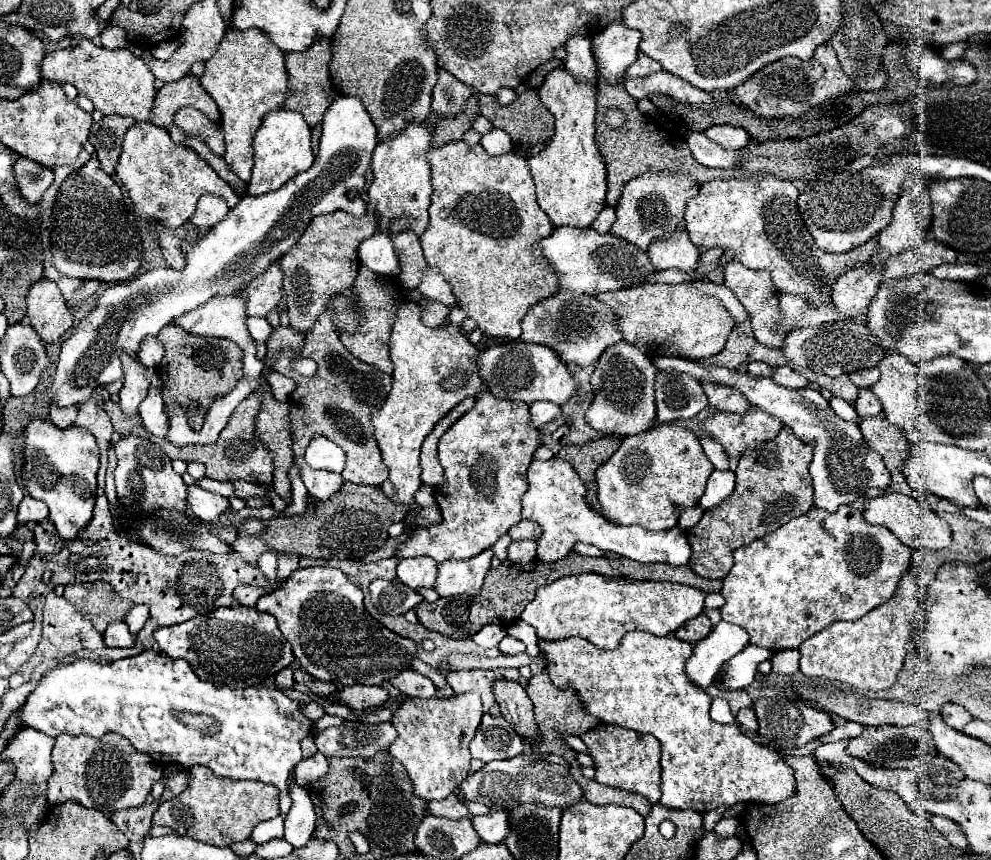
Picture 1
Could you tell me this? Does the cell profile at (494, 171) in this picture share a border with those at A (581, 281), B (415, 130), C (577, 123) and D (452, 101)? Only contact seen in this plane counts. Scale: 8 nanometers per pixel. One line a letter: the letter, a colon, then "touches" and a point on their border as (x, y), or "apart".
A: touches (546, 260)
B: touches (431, 188)
C: touches (535, 194)
D: apart

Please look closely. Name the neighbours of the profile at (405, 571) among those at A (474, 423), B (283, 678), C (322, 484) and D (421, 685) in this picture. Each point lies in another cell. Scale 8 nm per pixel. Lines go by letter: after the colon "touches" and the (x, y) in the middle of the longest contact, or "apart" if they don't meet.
A: touches (422, 556)
B: apart
C: apart
D: apart

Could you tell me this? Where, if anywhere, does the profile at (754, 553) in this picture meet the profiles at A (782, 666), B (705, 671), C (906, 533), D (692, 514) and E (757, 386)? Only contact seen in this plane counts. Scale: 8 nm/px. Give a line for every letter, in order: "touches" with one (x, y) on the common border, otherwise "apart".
A: touches (785, 648)
B: touches (739, 626)
C: touches (873, 524)
D: apart
E: touches (834, 510)

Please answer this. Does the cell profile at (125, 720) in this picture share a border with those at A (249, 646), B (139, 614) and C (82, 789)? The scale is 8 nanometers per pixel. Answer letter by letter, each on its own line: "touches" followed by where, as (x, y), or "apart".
A: touches (206, 680)
B: apart
C: touches (117, 734)

